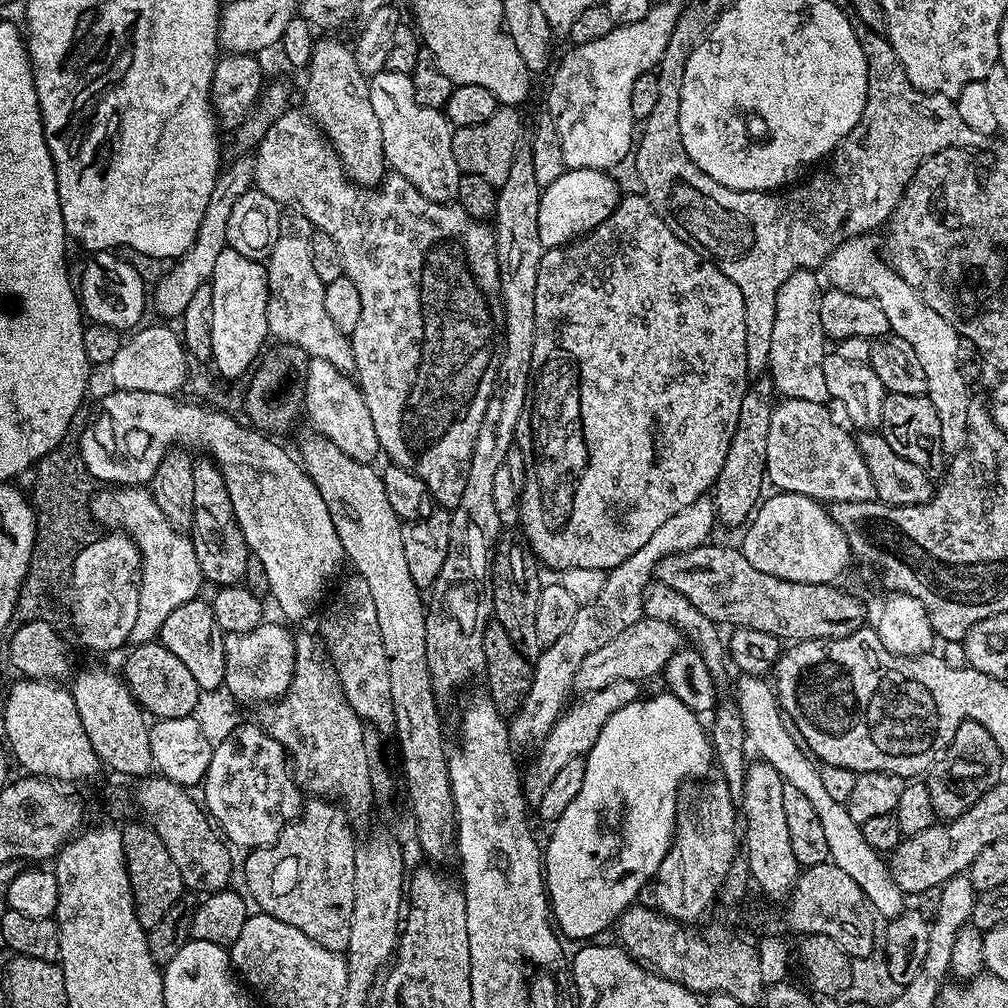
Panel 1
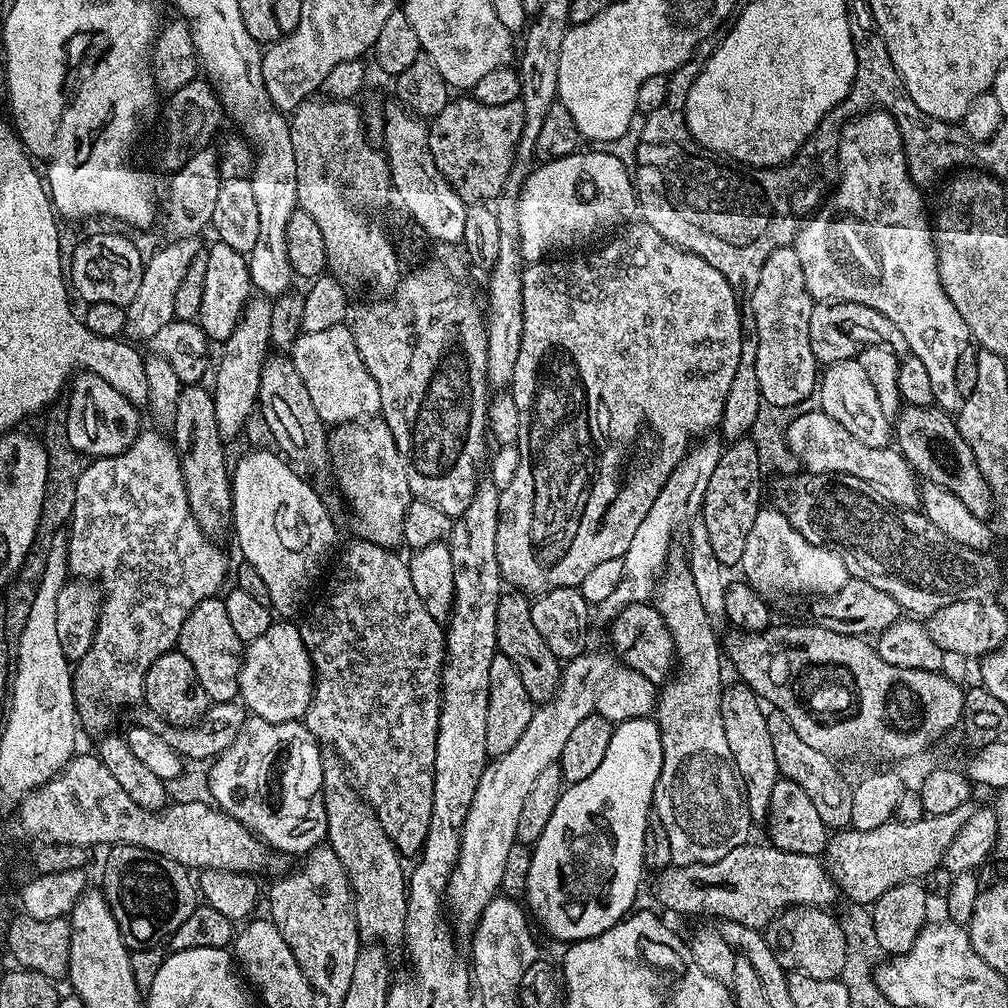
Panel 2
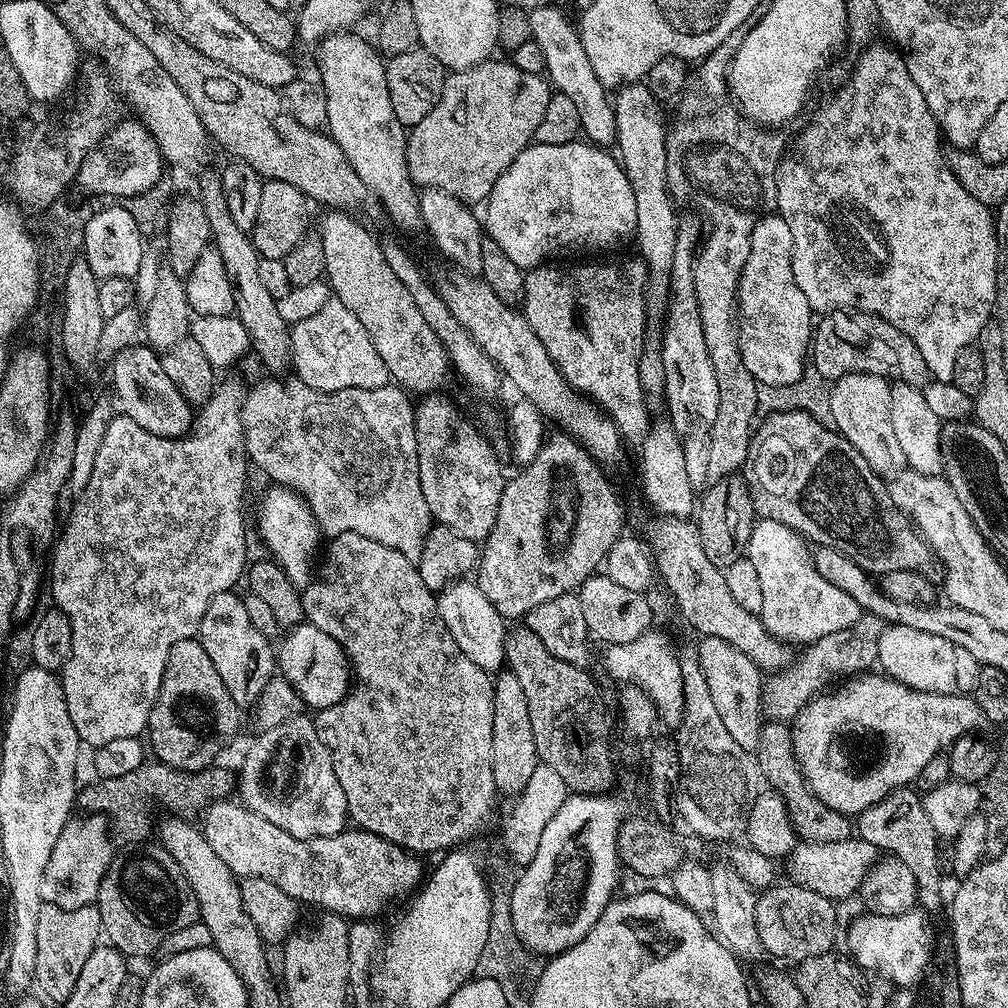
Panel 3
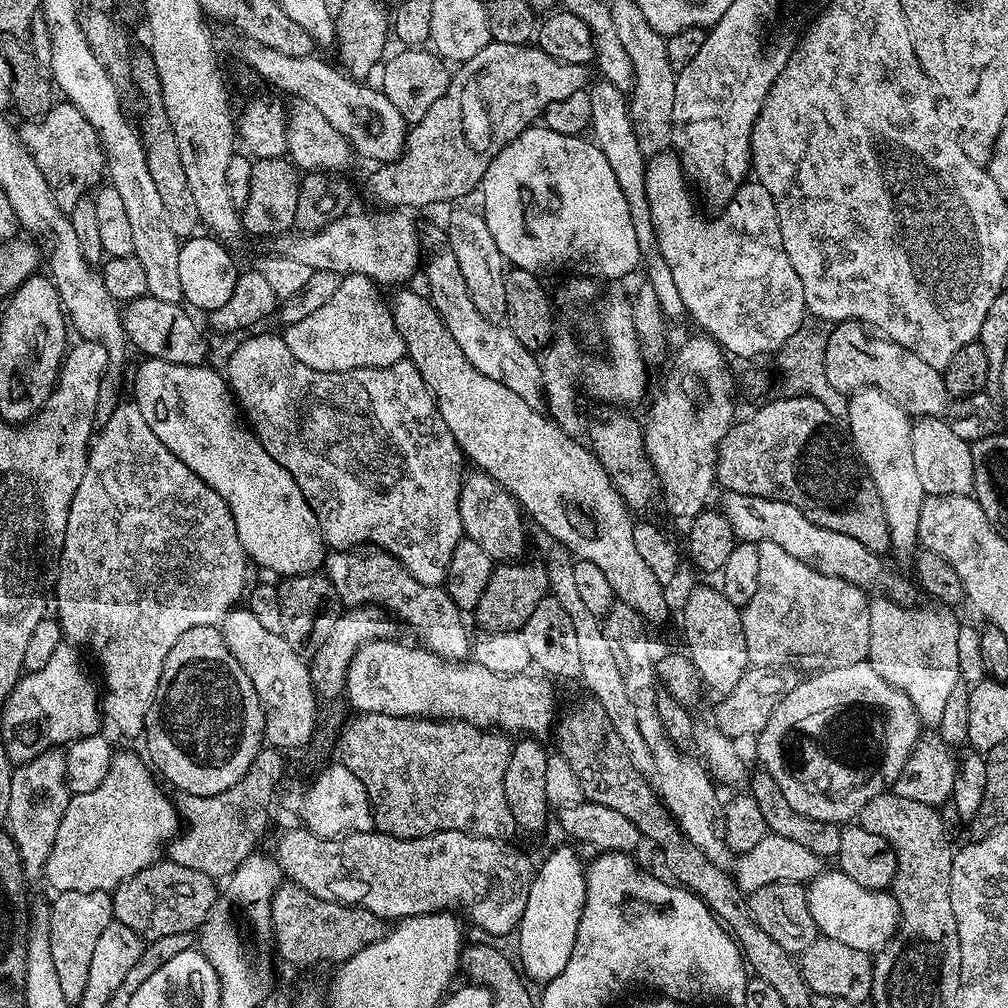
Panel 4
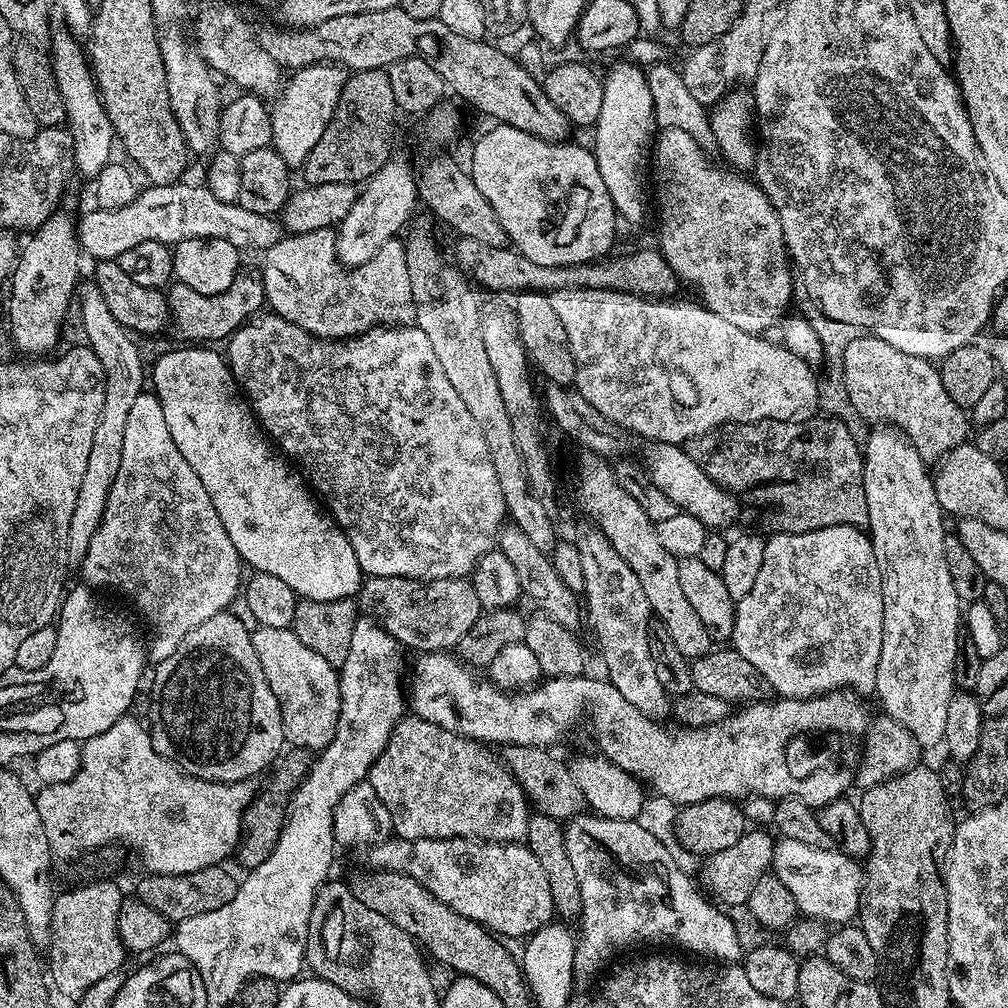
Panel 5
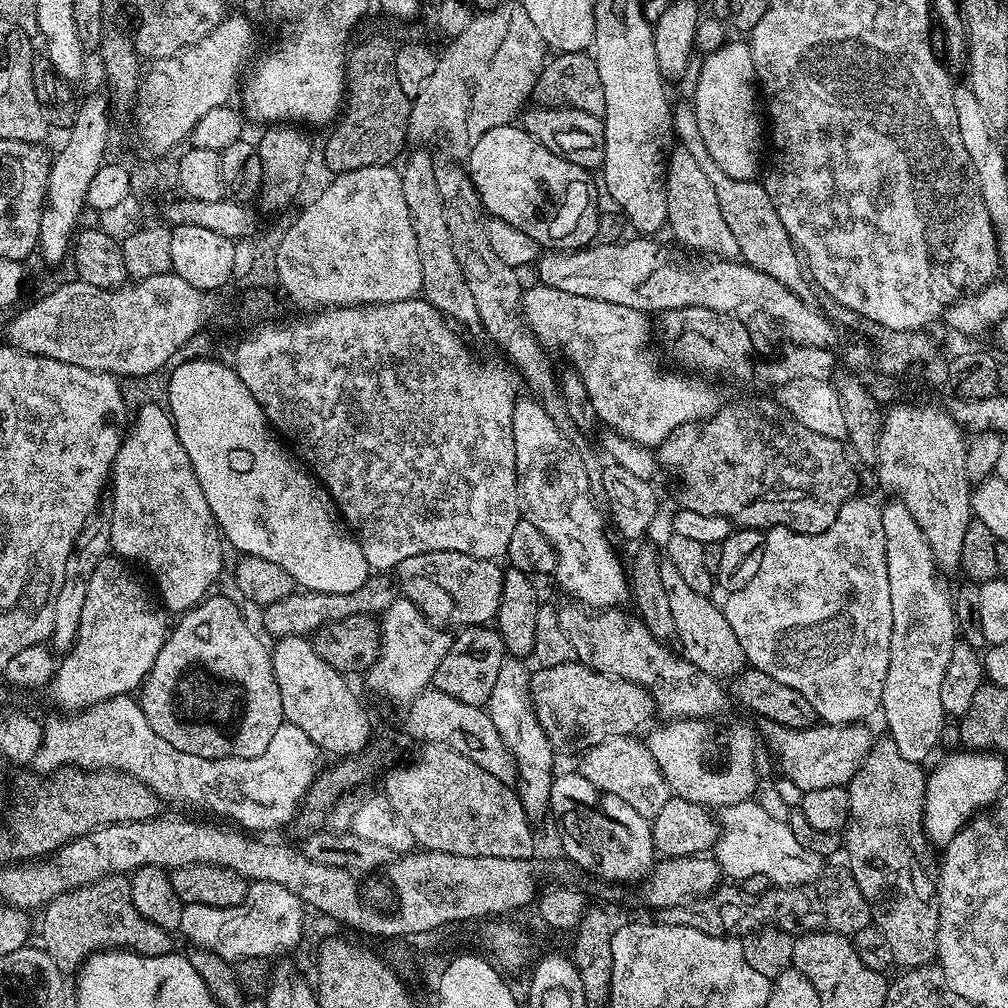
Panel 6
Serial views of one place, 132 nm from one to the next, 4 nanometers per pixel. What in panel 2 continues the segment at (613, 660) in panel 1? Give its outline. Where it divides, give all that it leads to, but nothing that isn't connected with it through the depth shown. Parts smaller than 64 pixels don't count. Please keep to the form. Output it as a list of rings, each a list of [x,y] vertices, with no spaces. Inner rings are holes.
[[[585,651],[584,654],[576,656],[575,659],[567,661],[551,699],[543,701],[533,709],[530,723],[526,726],[526,731],[522,734],[522,737],[518,738],[518,742],[514,744],[513,749],[508,750],[502,756],[491,759],[483,770],[482,778],[479,779],[478,788],[475,790],[474,799],[470,804],[470,810],[467,811],[458,862],[454,866],[452,877],[448,883],[446,904],[450,909],[450,920],[454,925],[454,932],[457,937],[471,937],[472,933],[476,931],[486,906],[490,906],[490,902],[501,891],[500,883],[503,882],[504,875],[508,872],[508,859],[512,856],[512,847],[517,847],[518,844],[516,839],[518,817],[522,814],[526,797],[532,790],[534,782],[544,769],[559,761],[567,739],[573,734],[578,724],[584,718],[593,715],[597,709],[596,700],[613,673],[614,666],[612,666],[612,660],[608,655],[592,651]]]

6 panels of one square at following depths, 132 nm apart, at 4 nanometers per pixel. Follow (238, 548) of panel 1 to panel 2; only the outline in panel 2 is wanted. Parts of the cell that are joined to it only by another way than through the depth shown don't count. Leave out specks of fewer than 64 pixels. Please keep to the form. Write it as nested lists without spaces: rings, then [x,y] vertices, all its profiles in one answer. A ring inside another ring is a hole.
[[[184,386],[177,402],[177,424],[174,429],[174,443],[180,453],[184,484],[187,486],[188,501],[192,516],[206,533],[220,538],[224,531],[233,527],[232,476],[230,460],[224,453],[226,439],[219,433],[218,417],[215,414],[215,398],[206,387]]]

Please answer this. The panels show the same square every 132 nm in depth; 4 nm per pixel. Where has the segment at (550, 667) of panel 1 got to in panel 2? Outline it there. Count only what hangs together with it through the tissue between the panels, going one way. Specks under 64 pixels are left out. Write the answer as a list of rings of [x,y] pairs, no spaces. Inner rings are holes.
[[[707,437],[701,444],[695,445],[684,457],[683,462],[675,468],[663,490],[659,492],[658,498],[654,500],[649,513],[638,526],[638,531],[634,533],[633,541],[627,548],[627,554],[622,558],[624,562],[622,582],[610,598],[606,598],[606,602],[598,605],[598,612],[602,615],[612,618],[623,608],[647,603],[653,599],[660,575],[665,571],[672,554],[670,548],[674,534],[680,528],[691,525],[694,519],[701,515],[706,488],[715,467],[718,466],[718,458],[721,457],[723,449],[717,437]]]

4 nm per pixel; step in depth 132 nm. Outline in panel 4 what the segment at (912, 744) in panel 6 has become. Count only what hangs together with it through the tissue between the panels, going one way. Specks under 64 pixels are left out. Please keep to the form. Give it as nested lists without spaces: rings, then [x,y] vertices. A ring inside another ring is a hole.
[[[861,388],[851,393],[846,431],[856,446],[856,455],[872,475],[874,486],[878,486],[878,498],[882,498],[882,506],[886,510],[886,526],[890,526],[892,548],[895,551],[915,553],[920,538],[918,522],[926,493],[922,490],[918,469],[914,466],[912,425],[908,413],[903,412],[889,396],[877,388]],[[885,598],[885,600],[873,599],[870,603],[870,650],[868,651],[868,660],[874,666],[874,670],[878,670],[878,674],[882,674],[882,678],[886,678],[886,682],[890,682],[890,686],[900,688],[905,694],[906,698],[910,698],[910,702],[914,702],[914,710],[920,715],[921,725],[936,726],[942,714],[945,713],[945,703],[950,697],[950,692],[954,689],[956,683],[960,682],[961,676],[958,670],[958,630],[960,629],[961,621],[955,620],[951,616],[951,611],[938,610],[942,612],[935,612],[932,608],[914,608],[915,606],[905,606],[903,604],[897,604],[895,600],[891,598]]]

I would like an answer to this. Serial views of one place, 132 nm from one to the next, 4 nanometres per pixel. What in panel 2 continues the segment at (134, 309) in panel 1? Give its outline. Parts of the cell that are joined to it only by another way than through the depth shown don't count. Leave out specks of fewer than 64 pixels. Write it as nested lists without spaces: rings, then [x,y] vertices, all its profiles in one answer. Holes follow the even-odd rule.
[[[96,232],[93,236],[83,237],[74,250],[73,276],[70,284],[75,295],[77,292],[84,299],[85,305],[110,302],[127,306],[142,286],[145,267],[146,260],[140,257],[134,241],[127,240],[116,232]]]

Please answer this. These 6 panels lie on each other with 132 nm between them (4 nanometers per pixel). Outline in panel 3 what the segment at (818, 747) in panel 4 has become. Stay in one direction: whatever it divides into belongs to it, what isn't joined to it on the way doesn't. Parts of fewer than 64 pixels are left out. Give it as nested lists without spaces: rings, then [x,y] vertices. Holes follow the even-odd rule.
[[[859,674],[845,679],[840,684],[844,685],[837,692],[828,690],[816,696],[790,721],[794,758],[808,783],[808,789],[823,804],[830,806],[830,810],[838,810],[849,818],[859,817],[871,804],[883,800],[888,793],[895,792],[897,788],[911,785],[908,776],[912,777],[912,772],[916,772],[920,764],[926,766],[924,760],[934,759],[945,750],[951,749],[957,740],[975,733],[975,728],[982,724],[979,703],[971,695],[919,692],[907,688],[905,684],[900,684],[887,674],[870,675],[872,674]],[[852,724],[872,724],[872,740],[900,740],[900,752],[896,752],[896,756],[888,756],[888,760],[872,760],[872,764],[876,764],[876,768],[872,768],[872,780],[856,780],[856,776],[852,776],[852,755],[848,745],[848,740],[852,740],[852,732],[856,732]]]

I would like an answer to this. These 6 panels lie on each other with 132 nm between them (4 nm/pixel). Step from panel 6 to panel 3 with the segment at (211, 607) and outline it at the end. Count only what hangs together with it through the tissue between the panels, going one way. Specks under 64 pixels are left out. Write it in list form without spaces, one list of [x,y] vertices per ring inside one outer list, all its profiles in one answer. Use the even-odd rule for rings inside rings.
[[[199,639],[178,642],[170,650],[156,701],[150,710],[146,740],[150,745],[151,755],[157,761],[178,771],[198,772],[209,768],[217,763],[216,755],[223,750],[224,743],[239,730],[240,712],[242,712],[241,705],[236,704],[230,690],[226,690],[226,682],[222,682],[222,674],[218,674],[214,662],[210,662],[210,654],[206,654]]]

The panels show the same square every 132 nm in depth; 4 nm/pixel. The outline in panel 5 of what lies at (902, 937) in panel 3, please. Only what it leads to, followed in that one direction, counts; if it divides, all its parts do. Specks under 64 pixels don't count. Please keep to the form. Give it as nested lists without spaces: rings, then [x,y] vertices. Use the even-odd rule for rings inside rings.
[[[780,838],[776,840],[771,871],[793,894],[794,902],[805,917],[822,920],[829,926],[848,926],[857,919],[864,890],[864,874],[853,857],[835,847],[815,848]]]

